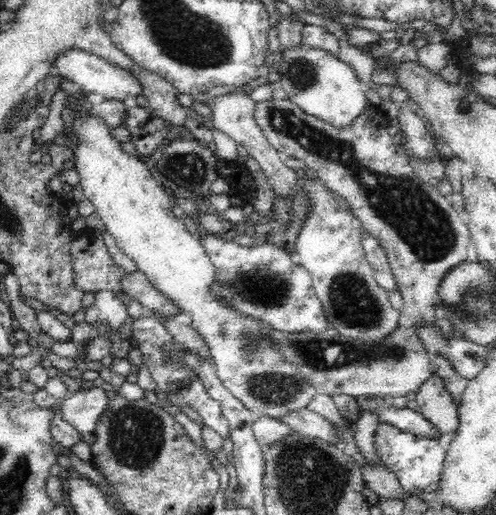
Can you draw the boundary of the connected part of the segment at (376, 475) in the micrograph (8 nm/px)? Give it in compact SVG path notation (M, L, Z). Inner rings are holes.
M367 462L362 467L362 476L365 487L379 496L379 499L406 499L405 492L401 488L397 476L391 470L381 467L379 464Z

